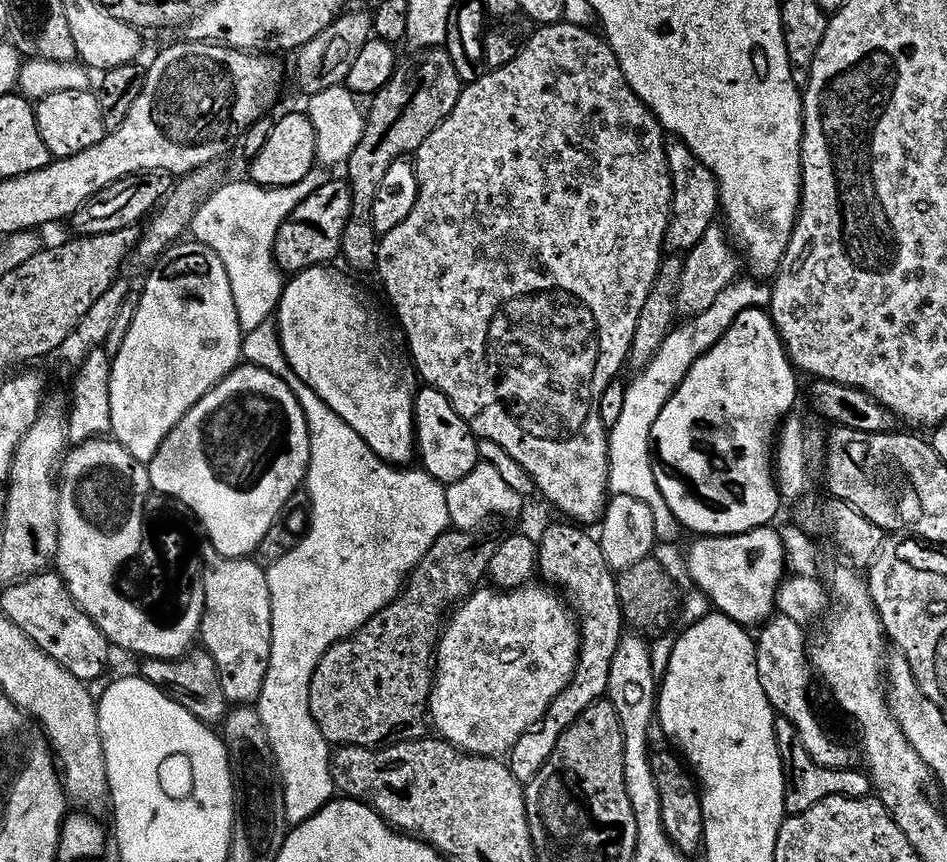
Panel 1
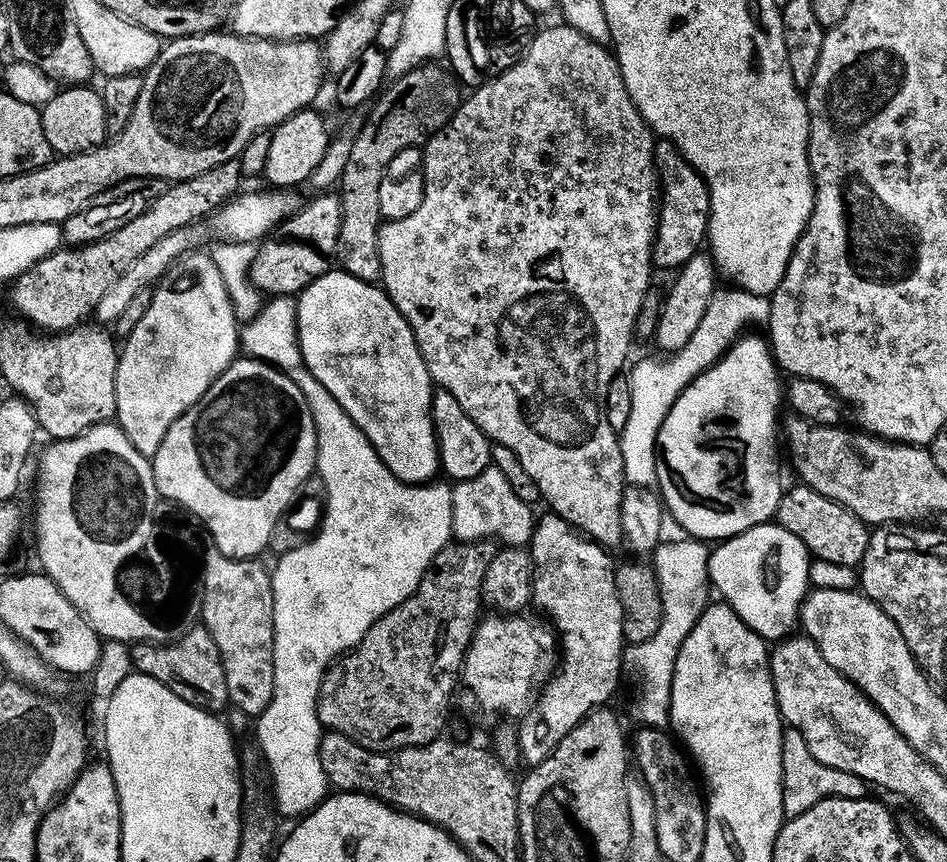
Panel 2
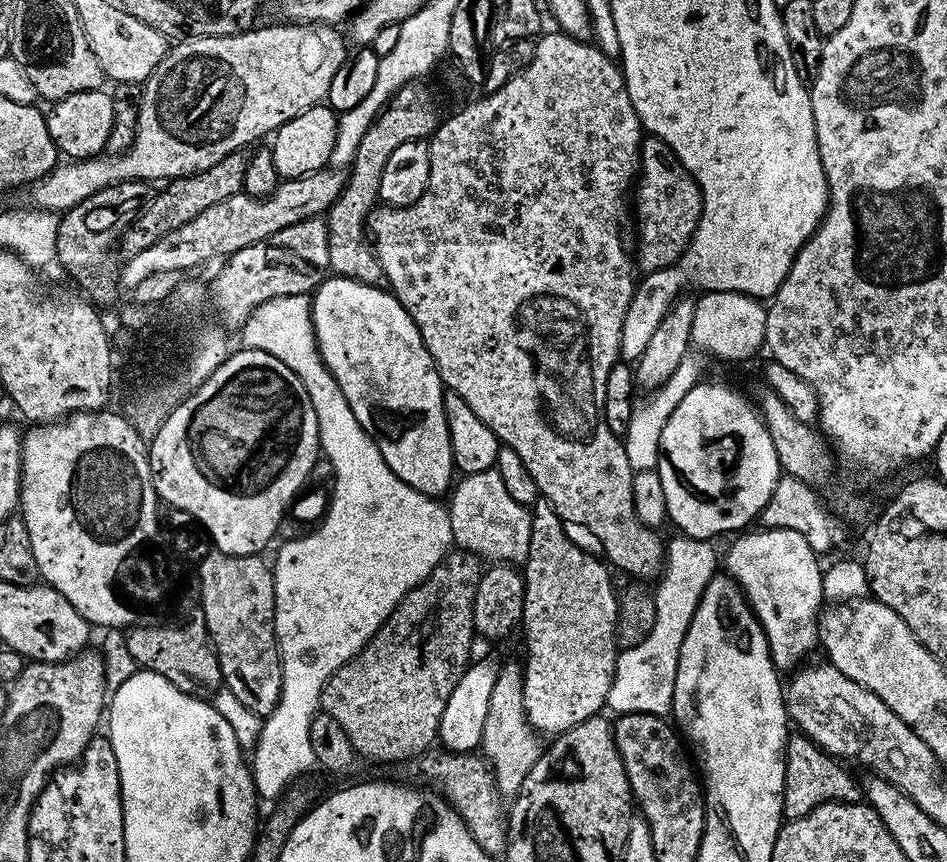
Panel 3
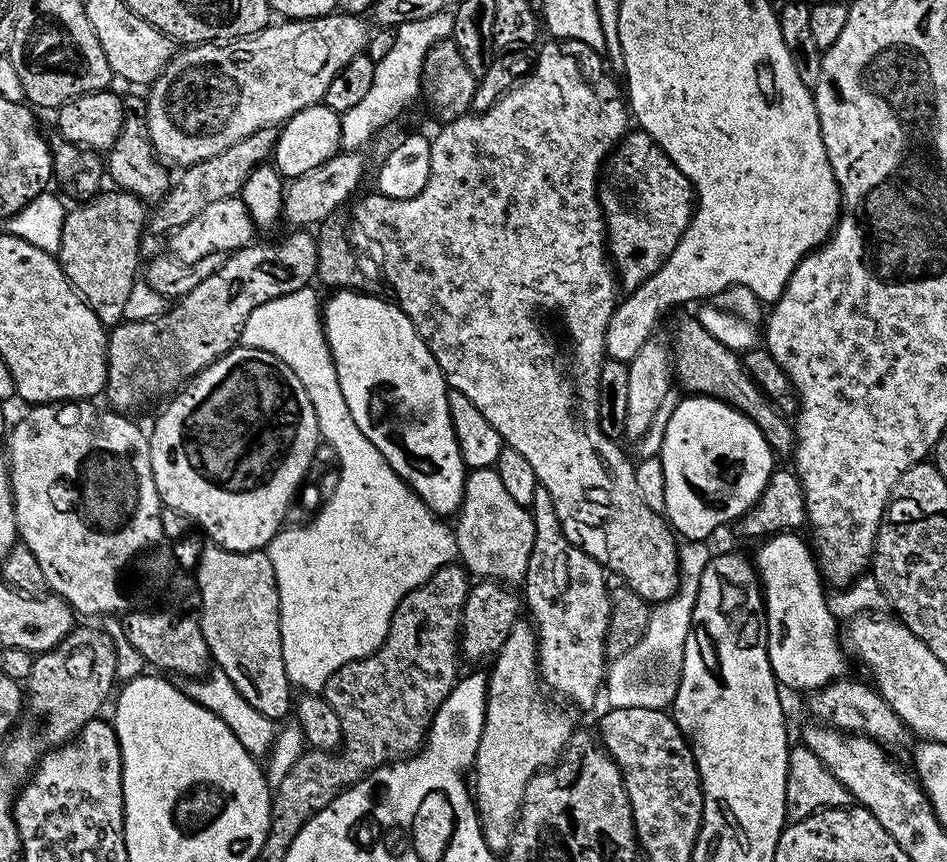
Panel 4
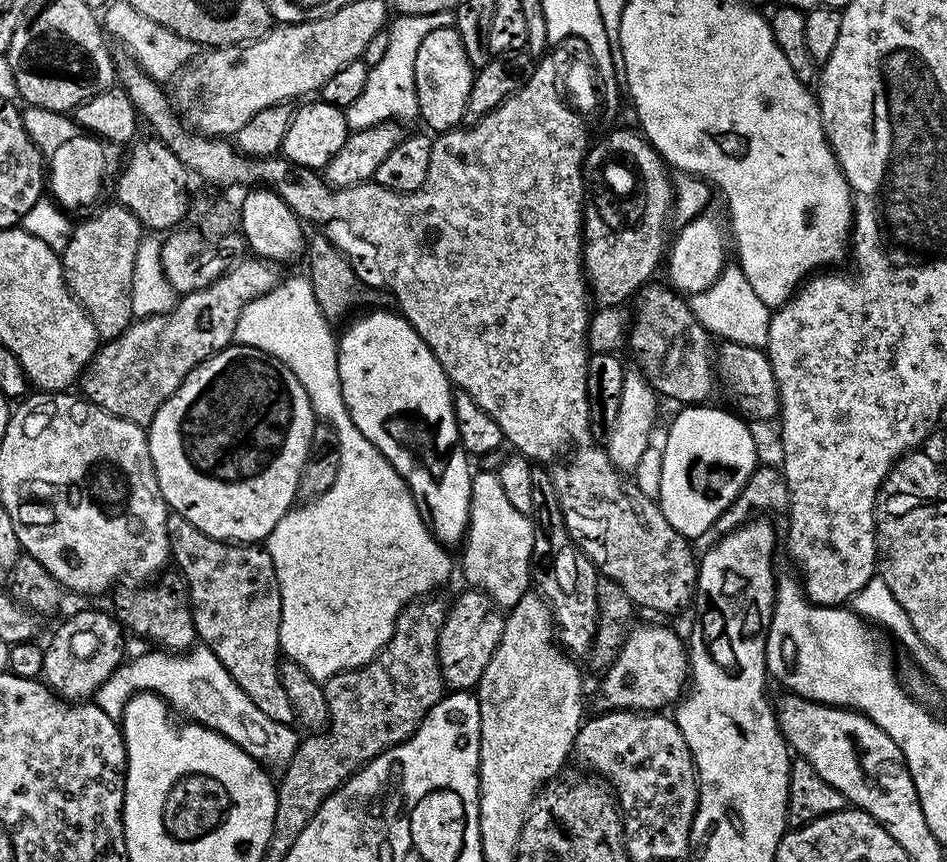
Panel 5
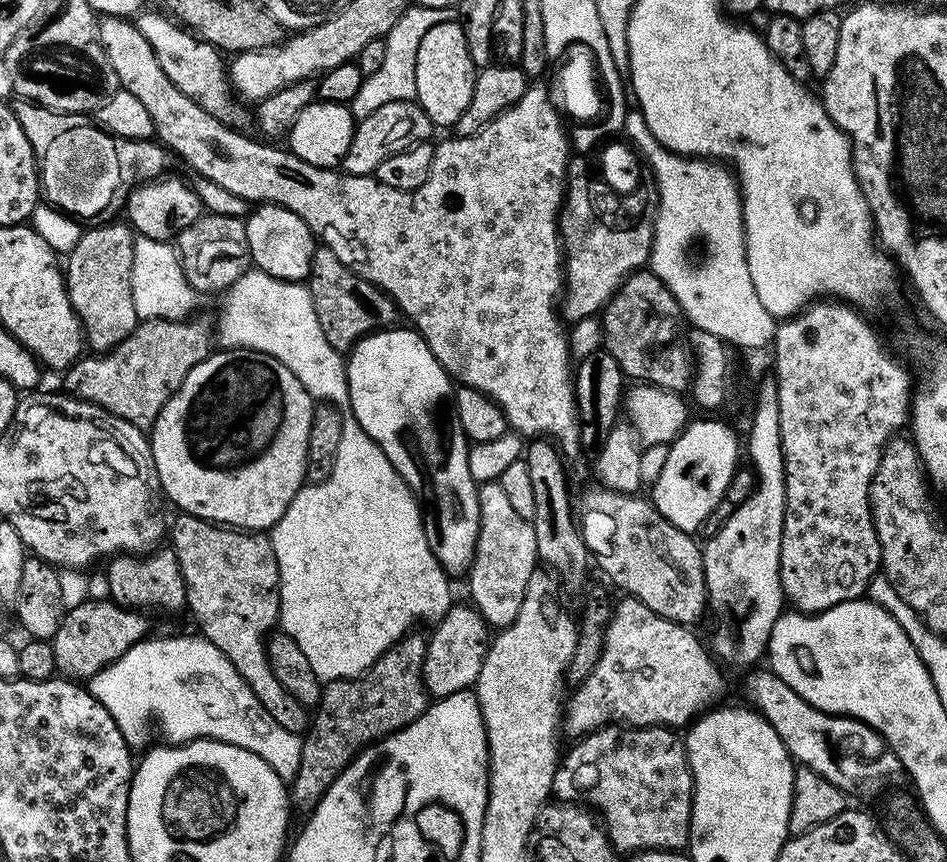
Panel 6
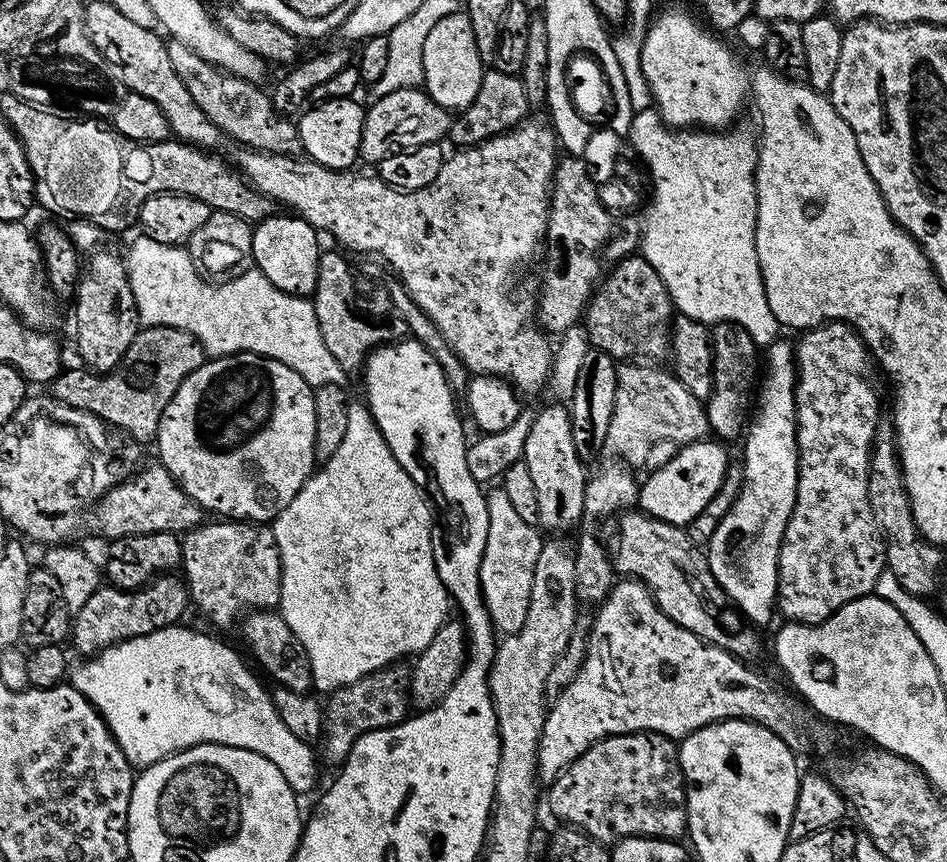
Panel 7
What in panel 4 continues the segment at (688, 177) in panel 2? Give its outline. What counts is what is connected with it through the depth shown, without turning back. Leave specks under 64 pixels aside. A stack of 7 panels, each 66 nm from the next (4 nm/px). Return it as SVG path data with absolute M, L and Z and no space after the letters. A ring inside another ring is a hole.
M656 156L633 162L628 172L628 185L620 196L620 212L609 211L606 216L606 247L619 287L628 294L642 286L642 282L653 276L666 258L674 254L674 246L678 246L678 238L682 238L694 211L690 178L686 178L668 156Z

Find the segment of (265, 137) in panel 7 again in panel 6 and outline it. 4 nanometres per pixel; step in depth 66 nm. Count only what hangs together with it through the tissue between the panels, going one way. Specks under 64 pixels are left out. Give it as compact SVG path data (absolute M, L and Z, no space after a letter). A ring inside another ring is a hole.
M141 11L135 17L134 23L142 34L142 38L146 38L150 42L150 46L154 50L162 70L166 70L166 76L170 78L170 82L174 82L174 86L178 86L178 90L182 90L182 94L186 94L186 98L190 98L195 104L202 106L202 110L206 110L206 114L218 118L229 128L247 129L247 124L248 127L250 124L249 109L247 112L243 108L245 105L234 95L230 72L220 49L215 48L212 44L207 44L189 29L177 23L175 19L169 18L163 11L160 12Z

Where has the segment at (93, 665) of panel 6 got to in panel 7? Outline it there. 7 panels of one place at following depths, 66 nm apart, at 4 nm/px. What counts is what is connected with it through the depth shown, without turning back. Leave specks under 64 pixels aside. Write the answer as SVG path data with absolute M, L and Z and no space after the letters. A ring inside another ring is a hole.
M161 574L142 588L101 586L90 594L86 606L71 617L70 644L84 652L80 654L95 654L117 644L119 640L129 640L134 636L179 625L187 608L190 608L188 585L176 574Z

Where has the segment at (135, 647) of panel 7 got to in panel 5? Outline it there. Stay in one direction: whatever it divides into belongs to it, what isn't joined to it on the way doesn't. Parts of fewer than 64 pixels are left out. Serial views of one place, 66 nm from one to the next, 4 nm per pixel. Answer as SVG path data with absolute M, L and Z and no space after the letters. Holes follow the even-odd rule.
M193 646L179 654L167 650L151 651L137 660L129 659L121 663L112 677L96 691L95 703L106 710L110 718L119 721L129 698L137 692L155 692L181 717L220 732L269 769L283 770L290 758L294 758L298 743L297 729L282 722L274 722L274 718L266 718L266 714L262 714L262 710L258 710L258 706L246 698L242 686L230 678L226 666L218 662L211 650Z

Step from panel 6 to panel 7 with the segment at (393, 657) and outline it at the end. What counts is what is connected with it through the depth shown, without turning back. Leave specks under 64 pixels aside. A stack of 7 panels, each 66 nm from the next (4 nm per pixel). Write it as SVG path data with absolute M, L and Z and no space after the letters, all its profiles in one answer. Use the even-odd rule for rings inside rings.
M389 666L387 668L379 668L370 674L366 674L362 678L358 678L358 682L350 682L341 688L331 689L332 696L323 705L324 709L324 735L322 737L322 745L324 744L324 756L322 752L322 760L333 766L339 766L344 763L344 759L350 754L350 750L354 746L354 742L358 742L358 738L362 738L362 734L373 732L379 728L389 728L395 724L399 724L405 719L410 712L410 697L408 695L408 673L407 667Z

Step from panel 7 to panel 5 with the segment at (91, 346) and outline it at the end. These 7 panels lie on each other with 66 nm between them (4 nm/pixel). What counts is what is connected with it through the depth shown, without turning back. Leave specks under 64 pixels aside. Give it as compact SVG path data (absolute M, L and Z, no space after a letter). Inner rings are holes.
M118 202L111 203L73 227L72 237L62 253L64 280L72 297L82 305L90 322L94 322L94 330L101 341L120 336L122 330L132 325L134 258L138 258L142 239L140 223L132 211Z

